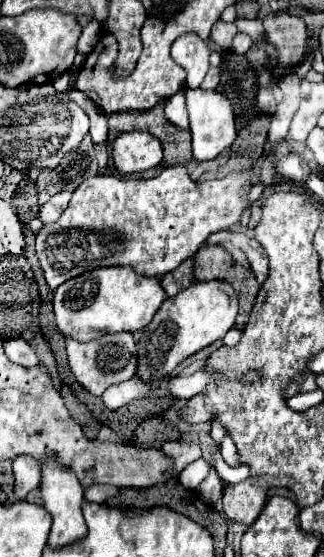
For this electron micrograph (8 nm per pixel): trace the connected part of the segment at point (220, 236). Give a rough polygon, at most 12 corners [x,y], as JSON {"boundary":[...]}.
{"boundary":[[243,232],[211,234],[207,244],[221,244],[231,240],[241,248],[263,284],[269,274],[267,256],[255,238]]}

